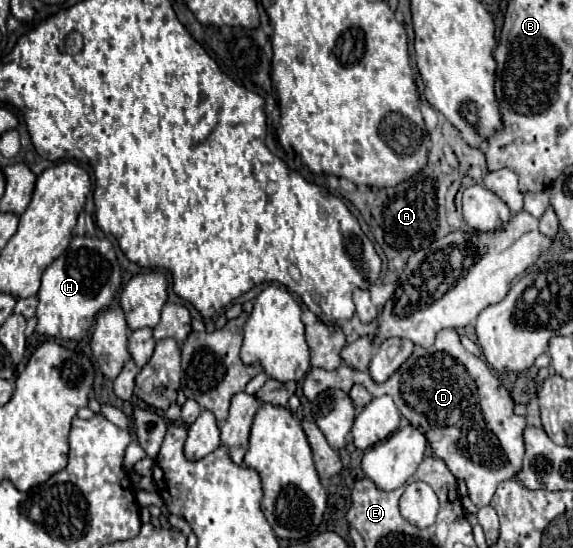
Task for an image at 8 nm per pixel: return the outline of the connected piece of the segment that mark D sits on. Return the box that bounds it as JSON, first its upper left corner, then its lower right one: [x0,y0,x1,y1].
[301,329,541,507]

